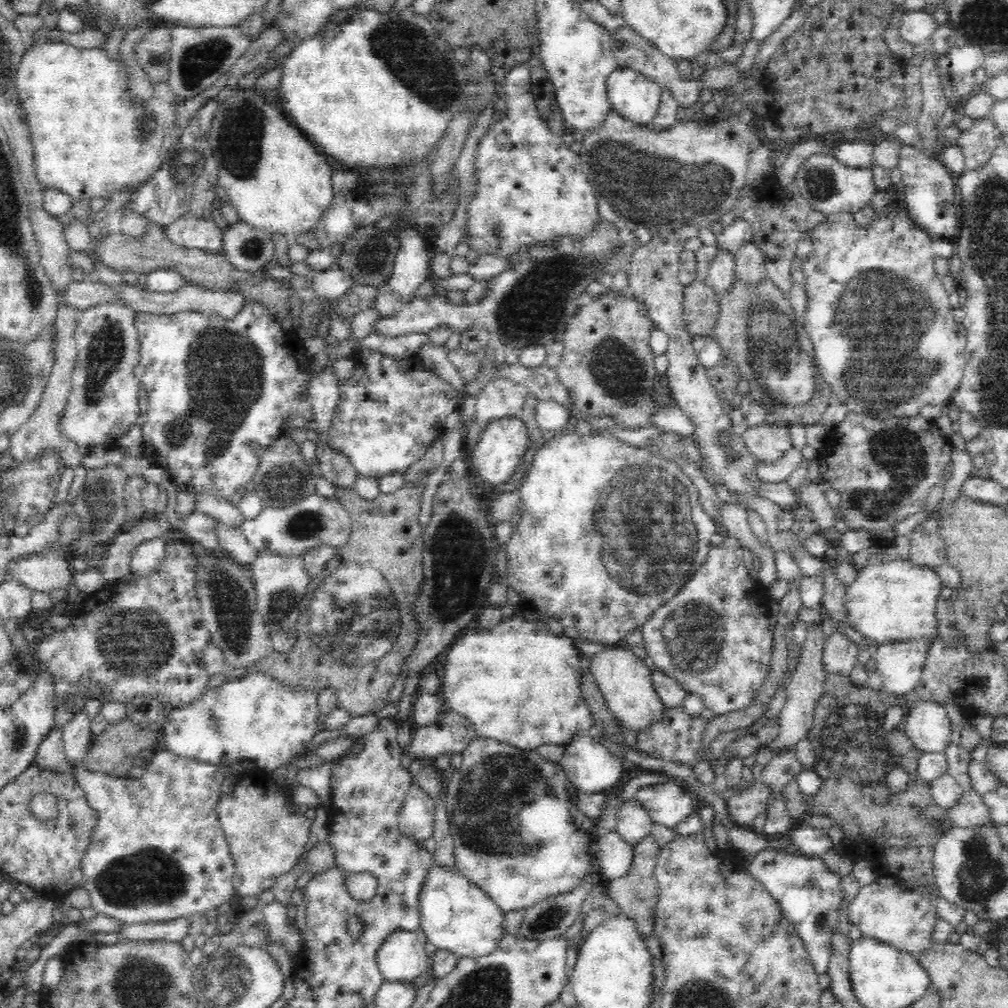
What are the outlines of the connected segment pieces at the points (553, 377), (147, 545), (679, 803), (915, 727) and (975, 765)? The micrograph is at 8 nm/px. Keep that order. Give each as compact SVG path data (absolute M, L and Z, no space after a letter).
M518 362L511 367L504 365L499 371L494 365L488 367L492 368L493 374L511 376L516 382L523 382L539 401L552 401L560 405L567 405L570 402L570 392L562 384L558 371L546 364L530 368Z
M154 538L138 544L132 552L130 571L138 575L147 575L155 571L166 556L166 546L167 542L163 538Z
M669 781L642 786L632 794L630 800L644 808L653 822L673 827L693 813L693 795L692 791Z
M920 698L907 703L904 733L917 751L942 752L950 740L949 719L941 702Z
M981 738L981 741L976 744L976 748L969 751L969 762L966 768L968 788L979 795L986 790L990 790L990 788L994 788L1000 782L985 764L985 754L990 742L989 738Z

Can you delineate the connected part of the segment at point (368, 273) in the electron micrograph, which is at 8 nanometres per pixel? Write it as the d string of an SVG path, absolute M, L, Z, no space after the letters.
M378 221L360 224L345 237L344 241L341 241L334 267L351 273L362 285L378 288L387 277L390 277L390 268L393 266L398 247L399 237L390 230L381 228Z

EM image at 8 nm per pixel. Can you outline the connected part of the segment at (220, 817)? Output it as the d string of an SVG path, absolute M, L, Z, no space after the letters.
M266 784L266 786L234 786L232 792L220 792L214 798L214 816L222 830L226 846L232 855L234 872L232 886L235 896L258 897L268 889L273 881L281 874L290 871L302 856L306 842L310 840L311 820L298 813L296 806L291 804L284 790L280 792L280 785Z

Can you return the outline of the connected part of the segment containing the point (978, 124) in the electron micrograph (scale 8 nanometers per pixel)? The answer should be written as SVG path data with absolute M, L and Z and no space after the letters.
M989 118L976 120L975 125L966 131L960 131L957 146L964 155L964 168L974 168L982 160L990 156L990 149L994 149L1001 142L1002 134L993 126Z

